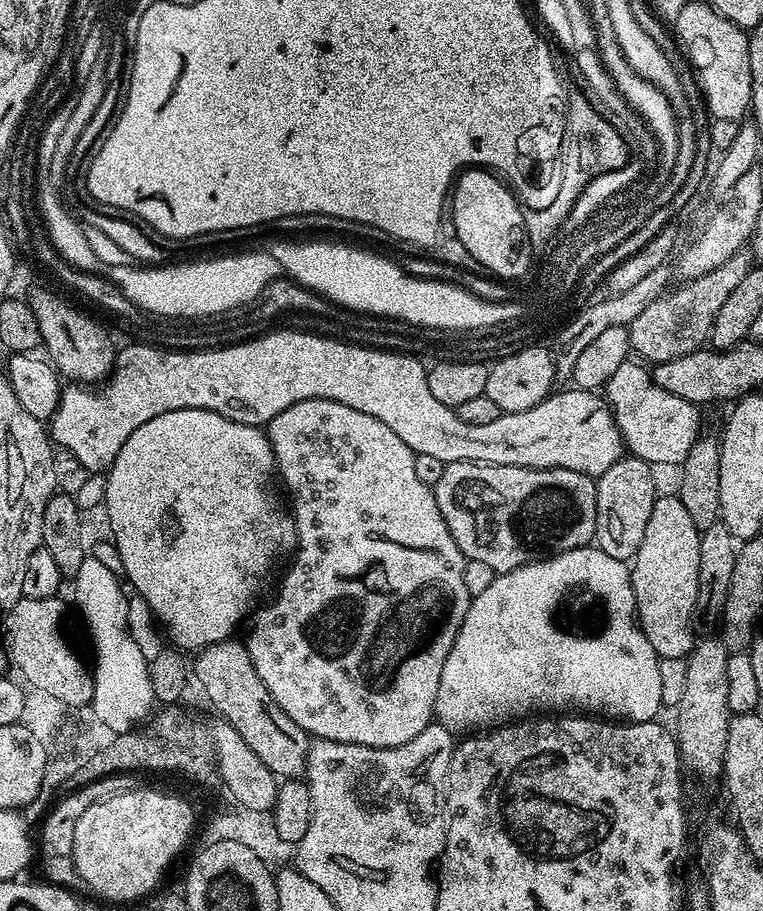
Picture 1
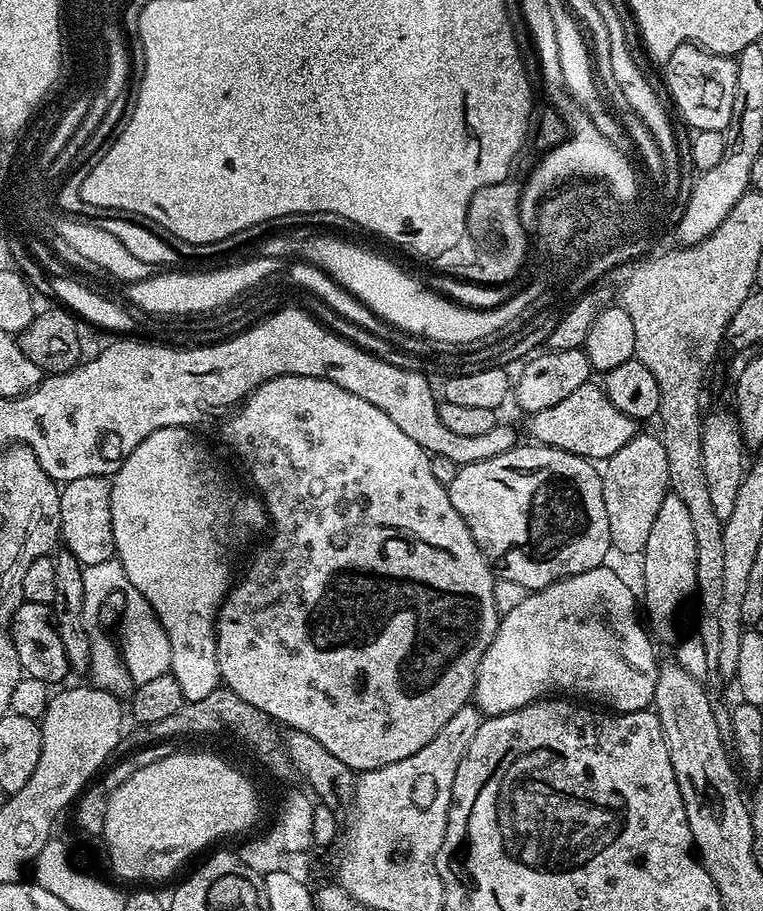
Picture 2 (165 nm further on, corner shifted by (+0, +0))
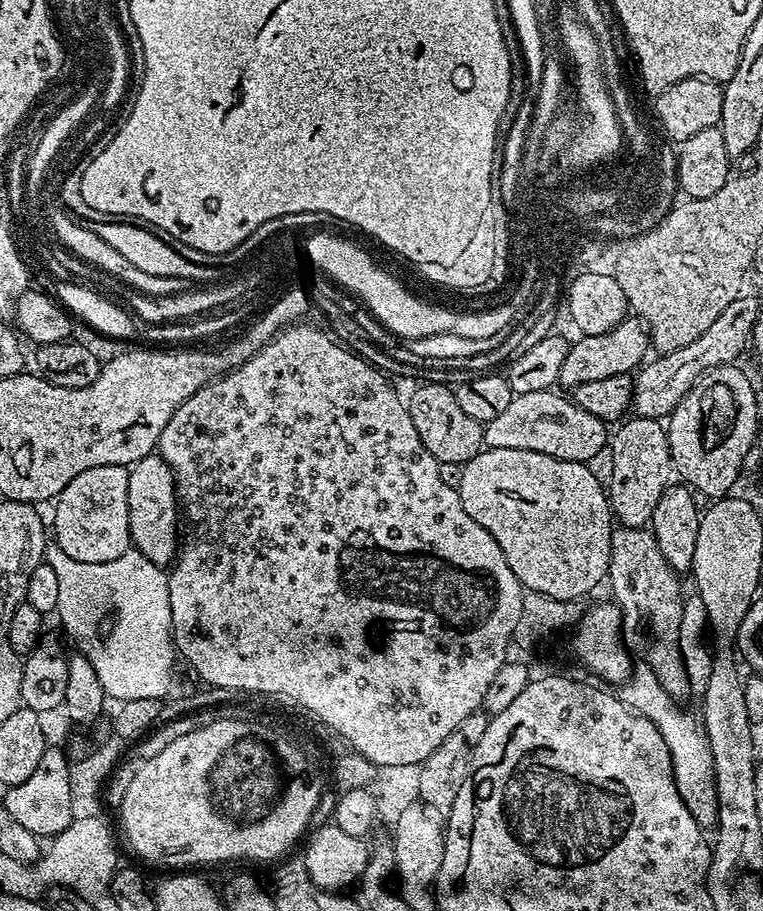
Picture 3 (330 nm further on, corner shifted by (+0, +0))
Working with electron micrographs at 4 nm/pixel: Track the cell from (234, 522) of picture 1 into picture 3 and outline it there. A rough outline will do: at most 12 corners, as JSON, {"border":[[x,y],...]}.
{"border":[[159,454],[129,467],[131,547],[178,555],[178,497]]}

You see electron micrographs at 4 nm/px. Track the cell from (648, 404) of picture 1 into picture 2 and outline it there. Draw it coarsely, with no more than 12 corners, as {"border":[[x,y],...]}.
{"border":[[599,383],[527,417],[537,444],[606,462],[638,434]]}

